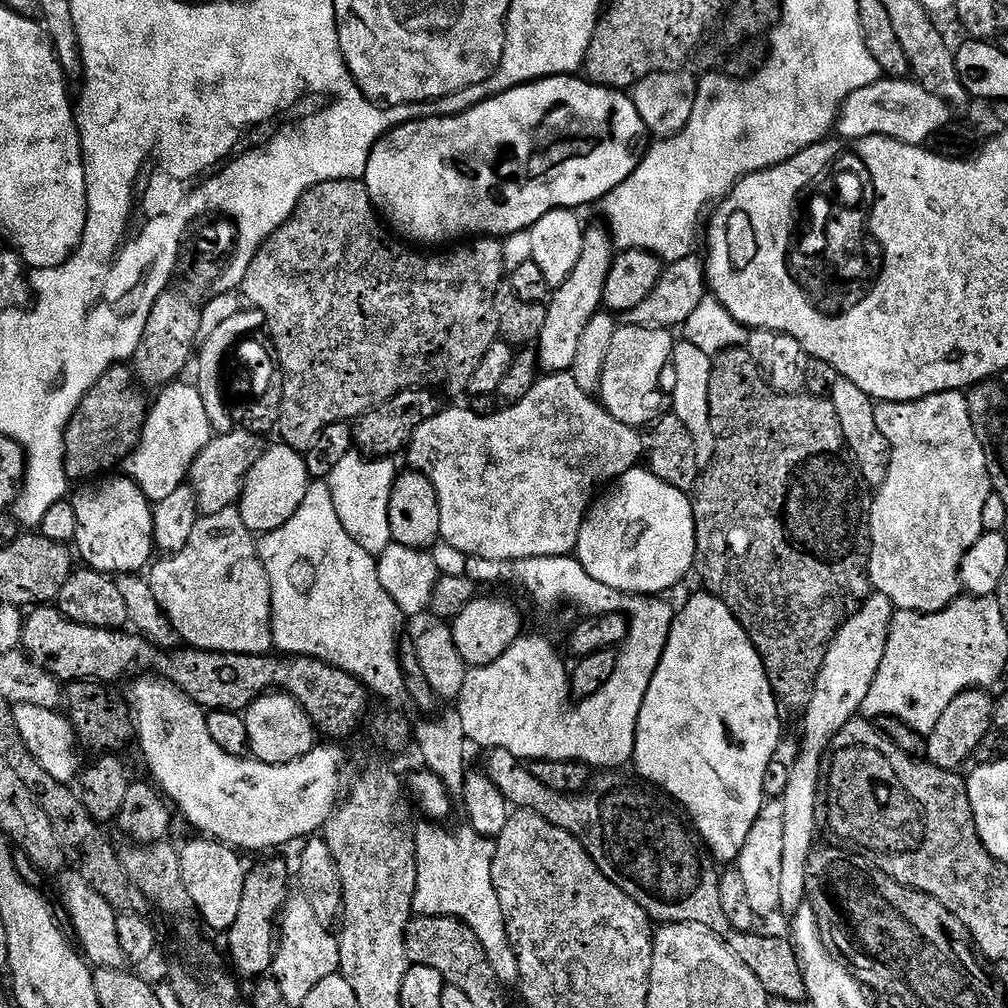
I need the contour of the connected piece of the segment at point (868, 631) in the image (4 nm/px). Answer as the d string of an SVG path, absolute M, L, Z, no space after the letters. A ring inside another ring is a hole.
M879 594L869 595L849 615L847 622L838 630L828 647L824 665L818 674L816 692L807 708L803 709L804 745L800 748L796 765L791 765L790 782L782 797L786 823L782 833L781 913L795 914L798 909L805 907L808 895L808 859L817 843L818 809L822 803L822 765L832 739L840 733L842 726L857 719L862 702L866 702L866 694L870 694L870 686L874 686L878 666L882 666L882 658L886 654L893 615L890 598Z

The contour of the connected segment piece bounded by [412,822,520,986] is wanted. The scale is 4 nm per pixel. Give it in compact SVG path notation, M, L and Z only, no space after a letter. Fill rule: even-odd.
M436 822L416 824L416 893L412 903L413 913L417 916L452 916L462 921L474 934L494 966L494 974L505 986L520 983L518 958L506 934L506 922L498 894L492 885L492 859L494 844L491 839L480 836L473 828L465 827L464 836L451 836Z

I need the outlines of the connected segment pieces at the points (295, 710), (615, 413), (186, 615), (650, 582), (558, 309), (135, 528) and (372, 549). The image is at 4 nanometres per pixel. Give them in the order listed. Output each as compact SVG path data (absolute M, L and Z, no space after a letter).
M279 690L259 696L243 713L251 755L267 764L285 764L301 760L311 748L317 747L318 729L306 710L294 697Z
M617 327L610 354L606 354L598 400L618 422L640 430L660 419L666 408L666 392L660 389L660 379L666 376L672 359L672 336L667 328Z
M233 506L218 514L200 516L194 526L194 534L182 546L182 550L165 555L151 565L146 579L158 598L158 606L180 635L187 647L200 648L204 652L225 652L263 656L273 651L272 646L272 595L270 578L260 559L257 537L242 522L239 507Z
M644 466L631 468L615 481L612 490L588 509L578 534L574 555L586 566L586 574L614 590L638 596L664 594L667 588L682 583L696 562L696 527L689 493L662 482Z
M585 227L582 255L566 282L551 293L547 301L548 313L546 326L542 326L542 334L538 341L538 364L545 373L571 373L574 358L578 354L578 341L582 338L582 330L586 330L590 318L601 311L606 290L606 278L610 274L610 266L614 259L612 233L607 227Z
M110 474L89 481L81 485L76 494L73 493L71 501L77 515L77 533L73 543L77 555L82 556L89 569L111 576L135 575L151 563L152 552L155 553L156 550L153 538L153 505L131 477L116 475L120 474Z
M353 452L342 458L341 464L328 477L326 483L334 501L334 510L343 529L367 553L378 558L393 543L389 524L390 494L398 475L396 462L390 458L369 458Z

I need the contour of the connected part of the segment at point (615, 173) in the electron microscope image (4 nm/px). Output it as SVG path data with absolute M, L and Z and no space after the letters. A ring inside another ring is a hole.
M576 74L548 76L544 80L535 80L533 84L523 84L506 90L502 94L483 100L480 104L473 104L457 116L427 116L424 120L411 120L408 124L393 128L374 146L363 181L372 199L372 205L376 207L377 213L387 221L390 228L390 223L392 223L393 233L401 232L401 234L396 234L403 237L405 241L413 240L413 242L408 242L416 246L424 246L420 244L444 246L447 245L444 244L447 240L460 242L465 238L505 238L514 232L531 230L542 217L559 208L580 210L583 204L592 204L595 200L596 203L603 201L604 196L610 194L610 190L622 186L622 182L626 182L626 178L634 174L634 170L644 159L644 153L649 147L648 127L646 122L642 122L642 114L638 114L632 97L627 91L603 88L601 84L594 84L591 80L581 78Z

